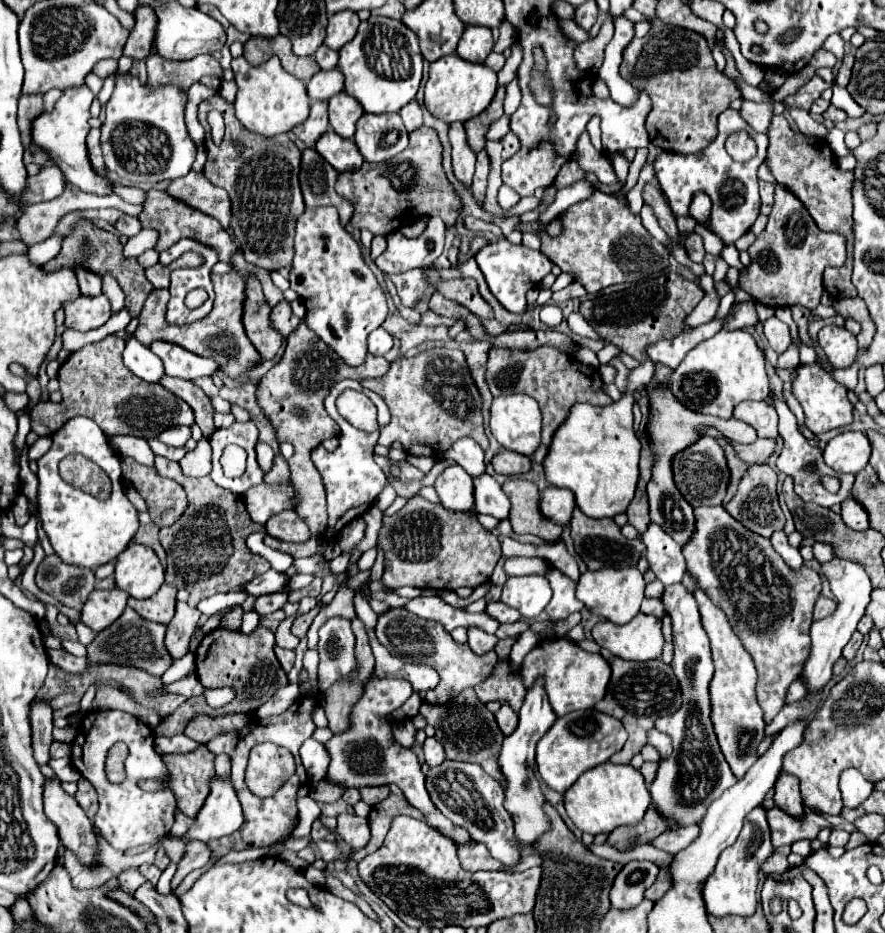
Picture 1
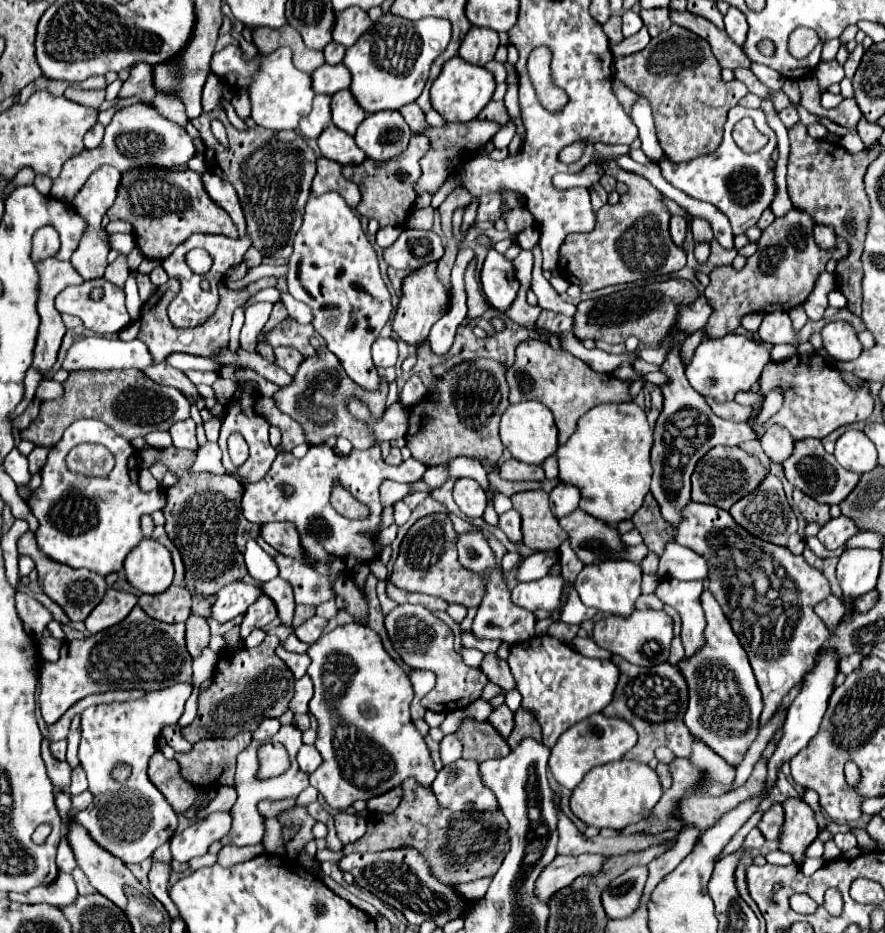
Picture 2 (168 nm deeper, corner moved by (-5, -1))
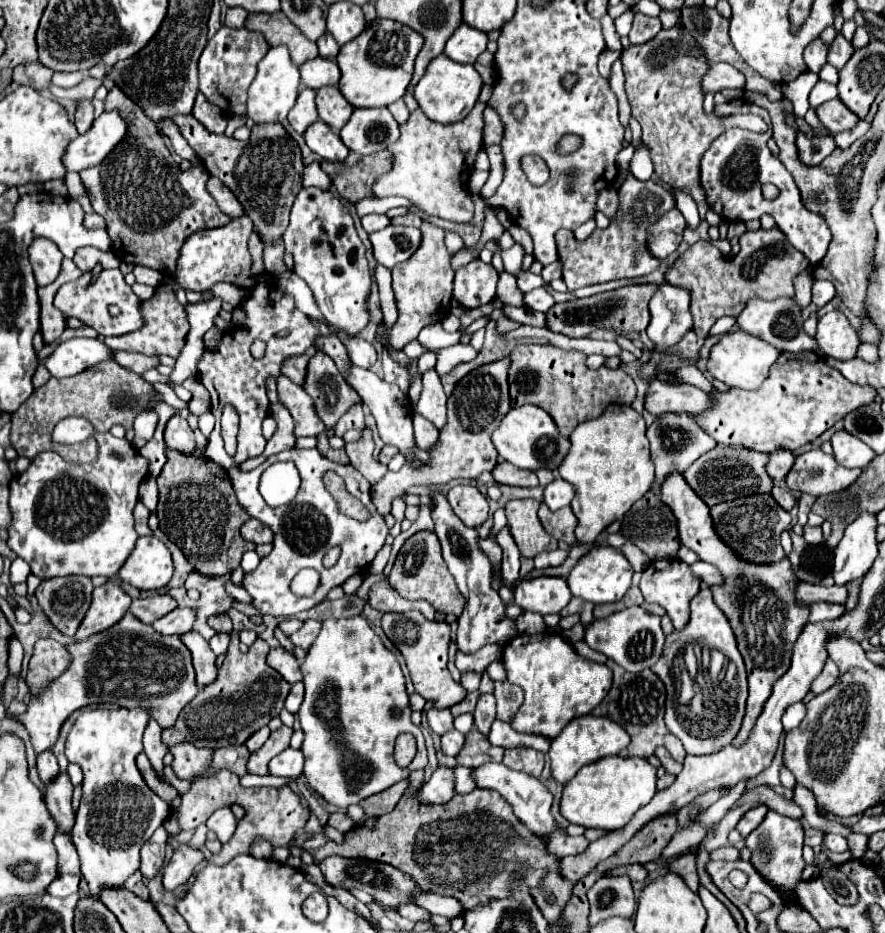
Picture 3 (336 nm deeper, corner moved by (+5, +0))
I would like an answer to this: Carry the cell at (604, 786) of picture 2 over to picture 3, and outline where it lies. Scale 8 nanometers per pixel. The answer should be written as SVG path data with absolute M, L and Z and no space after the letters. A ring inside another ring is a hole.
M604 756L594 764L580 768L580 772L564 786L560 812L562 816L584 828L618 830L624 828L632 816L646 806L656 794L656 768L642 758Z

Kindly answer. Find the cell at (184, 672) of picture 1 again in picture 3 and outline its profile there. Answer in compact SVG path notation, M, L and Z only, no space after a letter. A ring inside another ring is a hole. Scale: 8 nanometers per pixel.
M142 708L138 710L86 710L72 726L68 740L66 740L66 756L70 762L76 762L84 770L84 782L82 782L82 800L80 808L76 812L76 824L74 824L74 838L72 844L76 846L82 862L82 876L86 878L90 886L92 898L100 898L102 890L106 888L122 888L124 882L138 870L140 866L140 848L142 844L154 834L158 826L170 816L170 804L158 798L142 780L138 768L136 768L136 756L142 752L142 734L150 720L150 714Z

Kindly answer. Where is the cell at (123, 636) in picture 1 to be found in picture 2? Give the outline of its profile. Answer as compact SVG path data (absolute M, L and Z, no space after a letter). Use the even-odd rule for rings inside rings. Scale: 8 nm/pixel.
M138 605L130 611L130 615L116 623L114 627L94 633L86 639L80 641L66 641L62 645L60 651L60 659L50 663L46 661L42 665L39 683L41 685L38 703L43 719L52 725L56 723L62 713L74 705L78 699L92 695L92 693L104 693L110 689L144 689L144 691L152 691L152 689L160 689L166 687L168 683L180 683L184 679L192 681L192 657L188 655L186 647L184 647L184 623L162 623L156 621L152 617L148 617Z

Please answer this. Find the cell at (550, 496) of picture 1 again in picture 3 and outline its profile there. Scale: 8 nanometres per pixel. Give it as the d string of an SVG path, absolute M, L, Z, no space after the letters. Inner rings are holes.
M562 478L552 480L544 488L544 502L548 504L550 510L560 510L564 506L570 506L572 498L574 498L574 486Z

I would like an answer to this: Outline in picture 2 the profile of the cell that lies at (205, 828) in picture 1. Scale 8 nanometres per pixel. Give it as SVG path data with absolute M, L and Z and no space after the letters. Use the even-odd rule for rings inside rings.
M216 811L208 817L192 823L182 833L174 835L170 841L170 851L176 861L190 861L192 857L206 855L208 847L214 841L226 837L232 829L232 813L230 811Z

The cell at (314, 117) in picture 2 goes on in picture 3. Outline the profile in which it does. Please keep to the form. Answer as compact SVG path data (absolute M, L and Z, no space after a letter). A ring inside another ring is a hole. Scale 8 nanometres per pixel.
M302 88L294 108L288 114L288 122L298 134L304 134L304 130L318 120L318 110L316 110L316 104L314 104L314 96L316 96L316 92L312 88Z

